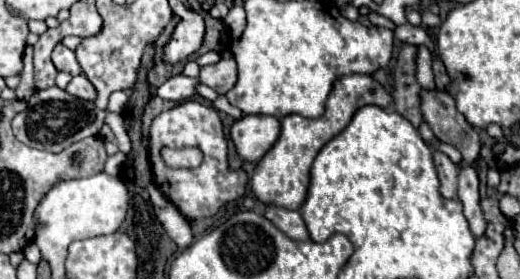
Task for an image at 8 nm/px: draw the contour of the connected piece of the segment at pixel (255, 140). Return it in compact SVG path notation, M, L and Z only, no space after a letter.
M244 115L230 129L242 161L258 161L280 137L280 119L272 115Z

